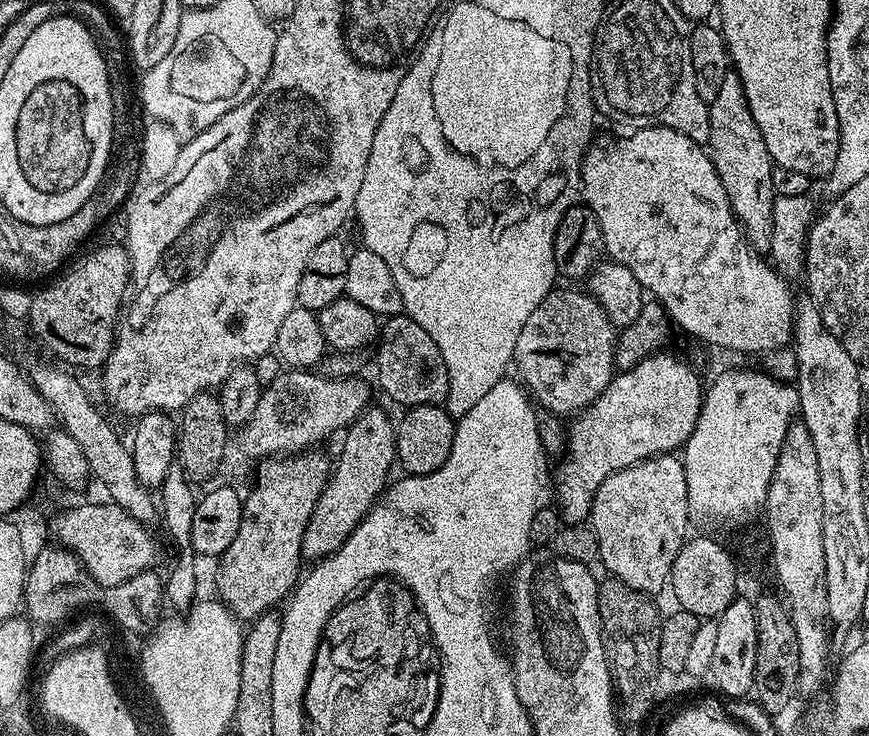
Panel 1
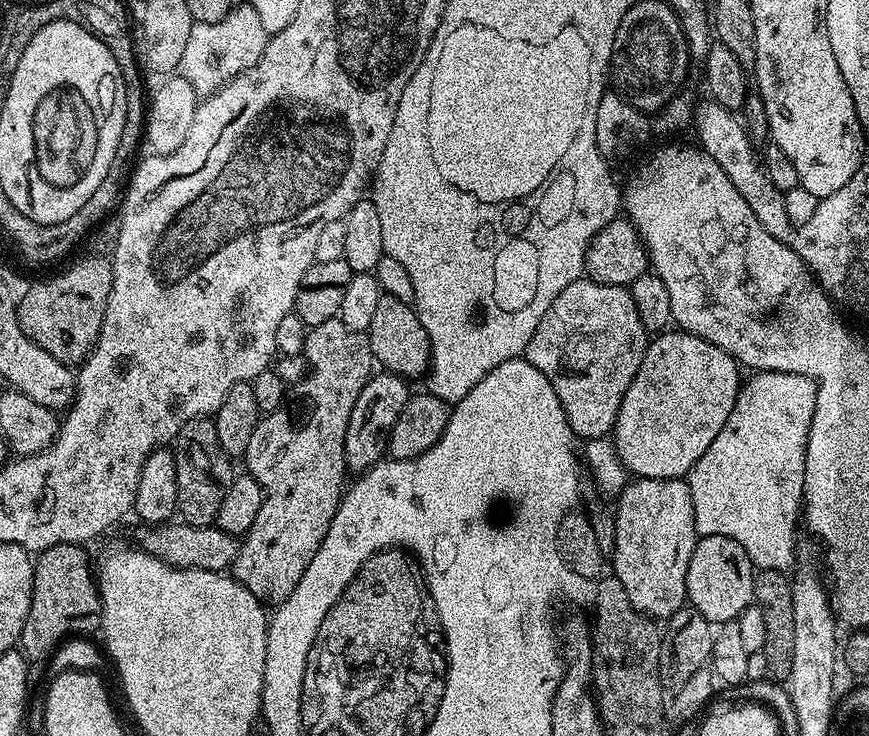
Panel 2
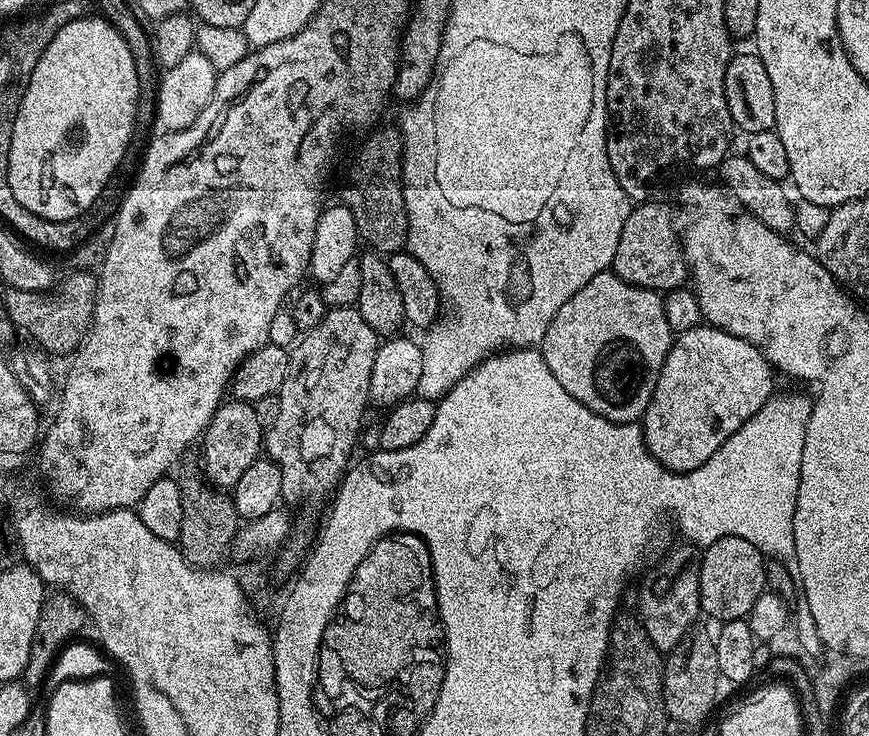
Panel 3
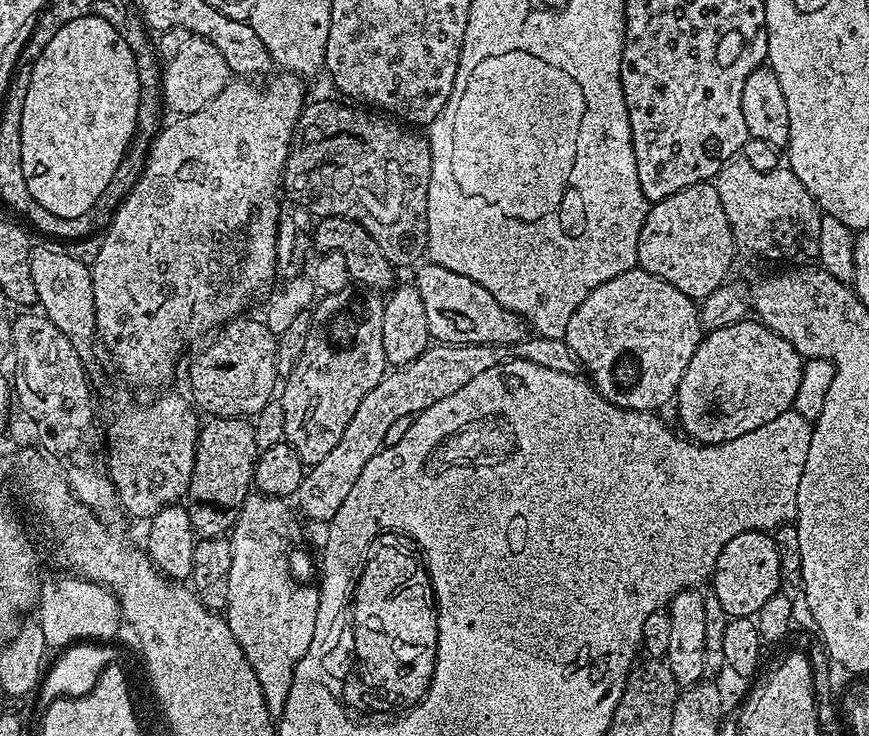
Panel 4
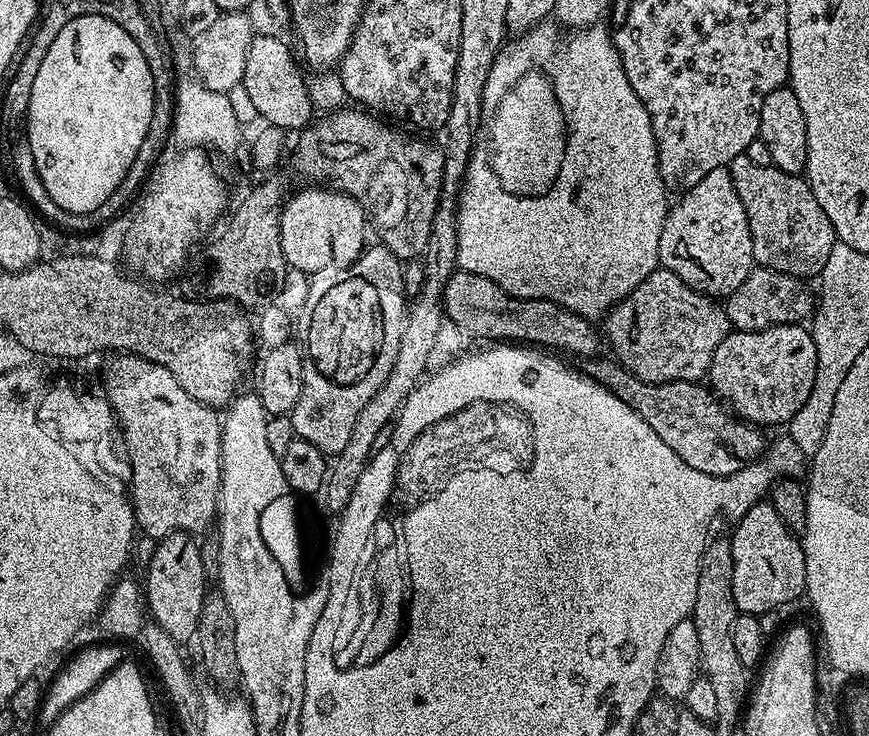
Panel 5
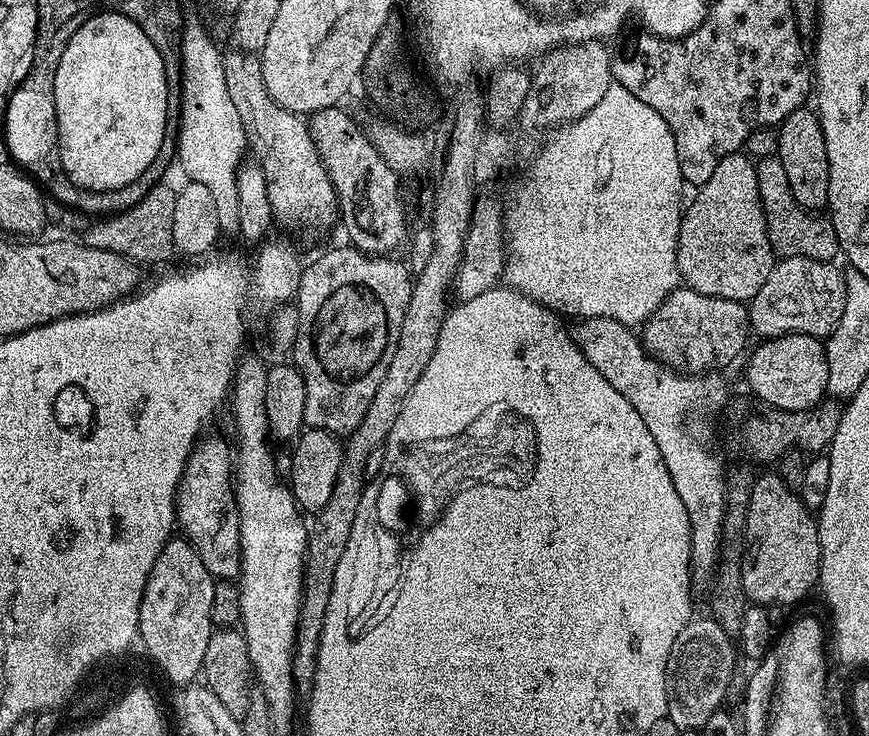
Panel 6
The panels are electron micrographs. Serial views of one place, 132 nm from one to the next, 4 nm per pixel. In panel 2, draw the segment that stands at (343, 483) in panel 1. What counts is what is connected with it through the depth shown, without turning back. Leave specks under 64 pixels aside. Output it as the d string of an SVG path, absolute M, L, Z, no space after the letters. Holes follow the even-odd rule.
M387 370L377 371L368 379L366 386L362 386L358 402L354 402L354 410L350 410L350 426L346 426L344 439L346 462L353 473L359 474L385 459L391 428L410 397L408 388L409 381Z

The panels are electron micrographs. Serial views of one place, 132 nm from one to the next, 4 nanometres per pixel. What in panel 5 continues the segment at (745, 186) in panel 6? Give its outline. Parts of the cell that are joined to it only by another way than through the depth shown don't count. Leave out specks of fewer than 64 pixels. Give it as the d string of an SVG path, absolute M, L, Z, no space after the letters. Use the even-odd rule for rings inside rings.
M727 167L710 170L702 182L687 189L680 201L673 203L662 226L662 238L658 238L660 264L668 268L682 282L694 290L713 298L727 298L746 278L756 264L754 242L750 238L750 222L746 218L746 206L734 190L732 176Z

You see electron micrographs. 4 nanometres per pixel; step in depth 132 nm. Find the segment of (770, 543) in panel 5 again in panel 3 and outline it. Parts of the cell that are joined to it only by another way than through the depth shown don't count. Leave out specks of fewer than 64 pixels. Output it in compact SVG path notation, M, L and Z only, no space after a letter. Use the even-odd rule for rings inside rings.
M727 536L726 538L718 538L718 542L714 542L708 548L703 549L699 561L701 613L705 617L713 616L716 622L745 619L751 607L754 606L754 602L757 602L759 596L766 591L764 578L766 558L763 554L754 546L750 546L750 542L746 542L746 538Z

